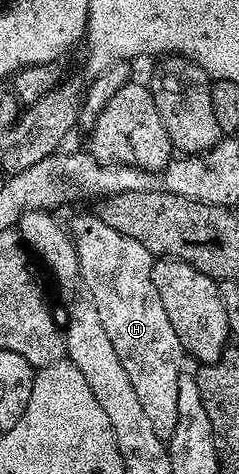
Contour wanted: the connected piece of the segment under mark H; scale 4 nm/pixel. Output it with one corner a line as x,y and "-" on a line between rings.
97,216
76,219
74,230
72,226
72,237
78,253
81,281
84,286
86,282
90,289
88,294
100,312
100,324
104,324
104,332
108,332
108,340
112,340
112,348
116,348
116,356
120,356
120,364
124,364
128,380
132,380
132,389
140,399
148,420
152,420
152,428
156,428
156,436
168,440
176,428
176,396
180,393
178,381
184,370
184,351
168,320
168,312
164,312
160,292
150,275
156,261
155,255
150,254
144,244
136,244
136,240
116,232
116,228
108,228
108,224
104,224

